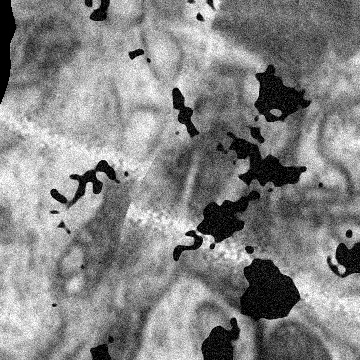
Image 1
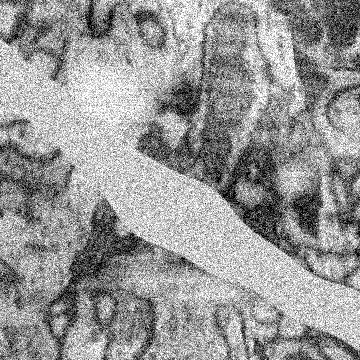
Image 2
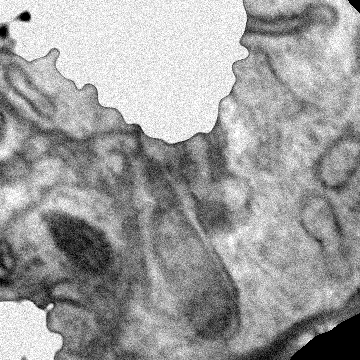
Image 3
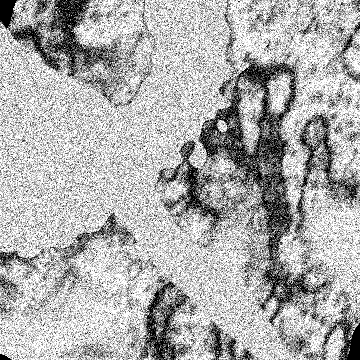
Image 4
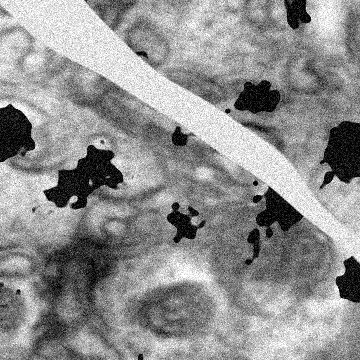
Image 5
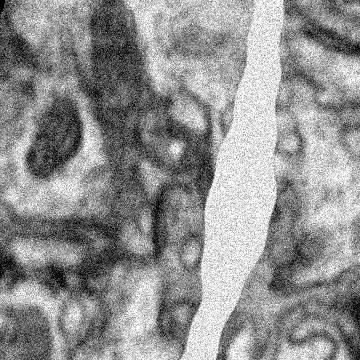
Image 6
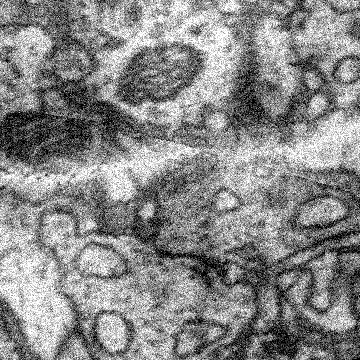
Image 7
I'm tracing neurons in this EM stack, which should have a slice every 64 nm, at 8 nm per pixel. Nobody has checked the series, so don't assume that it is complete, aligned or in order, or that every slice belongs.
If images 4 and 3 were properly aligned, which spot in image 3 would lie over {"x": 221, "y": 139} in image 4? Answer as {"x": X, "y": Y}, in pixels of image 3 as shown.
{"x": 175, "y": 176}

